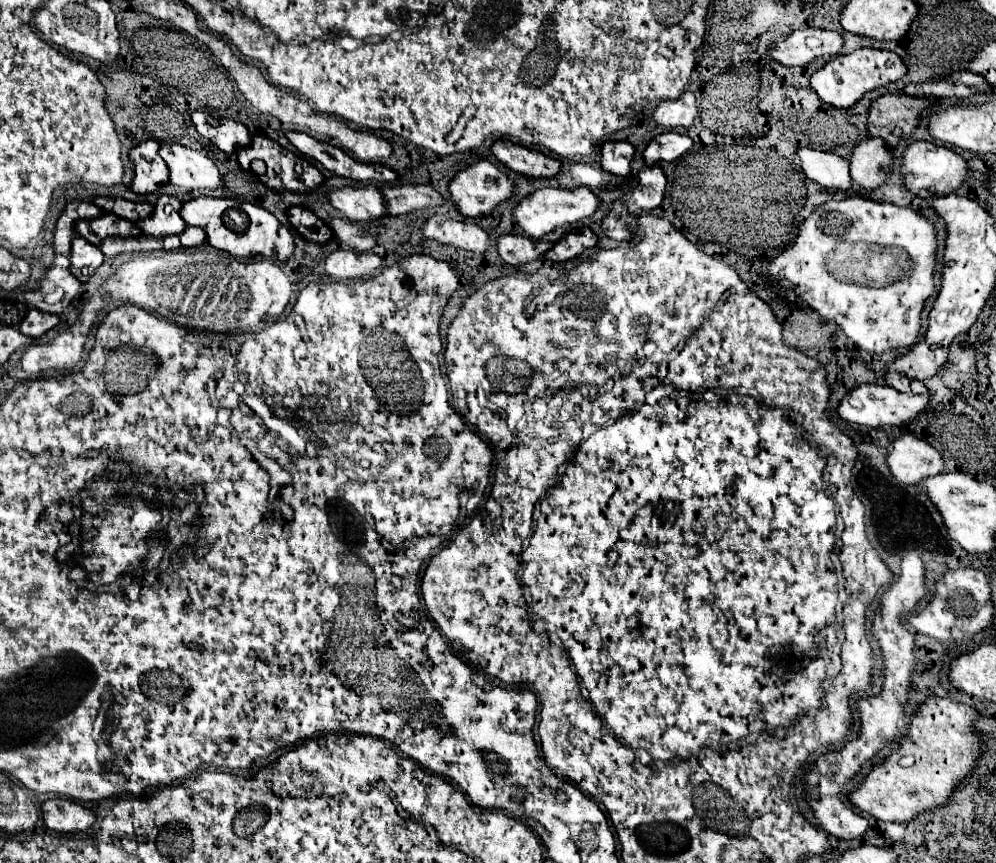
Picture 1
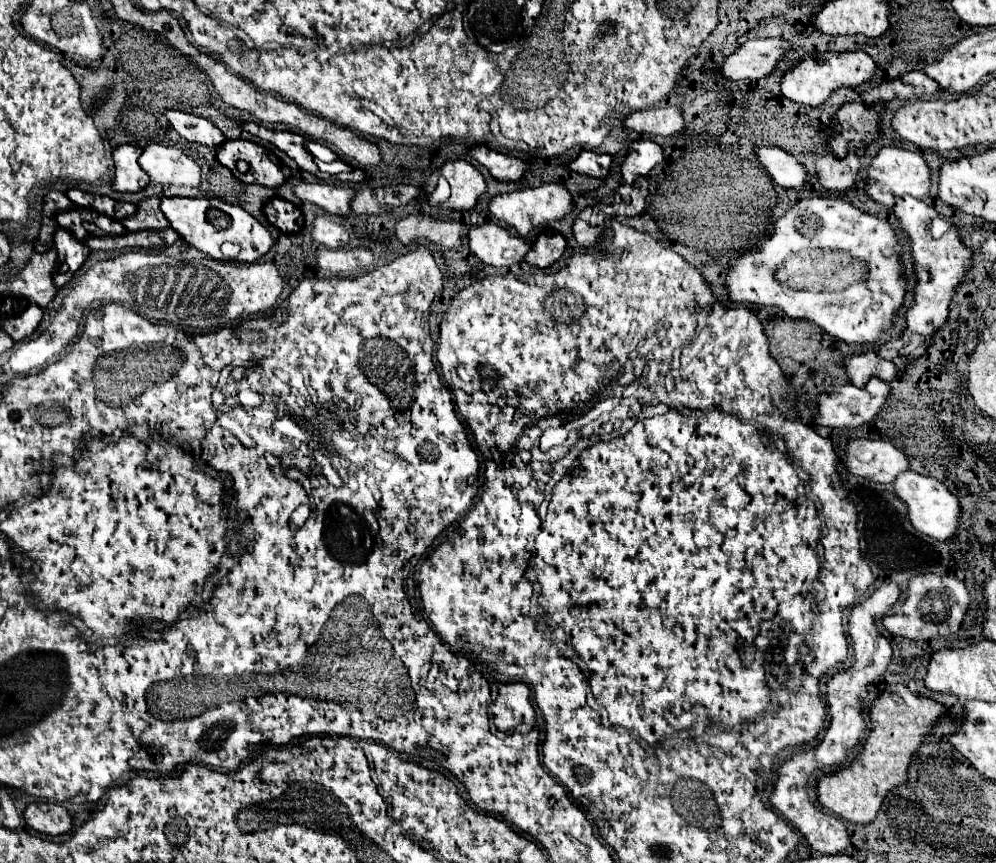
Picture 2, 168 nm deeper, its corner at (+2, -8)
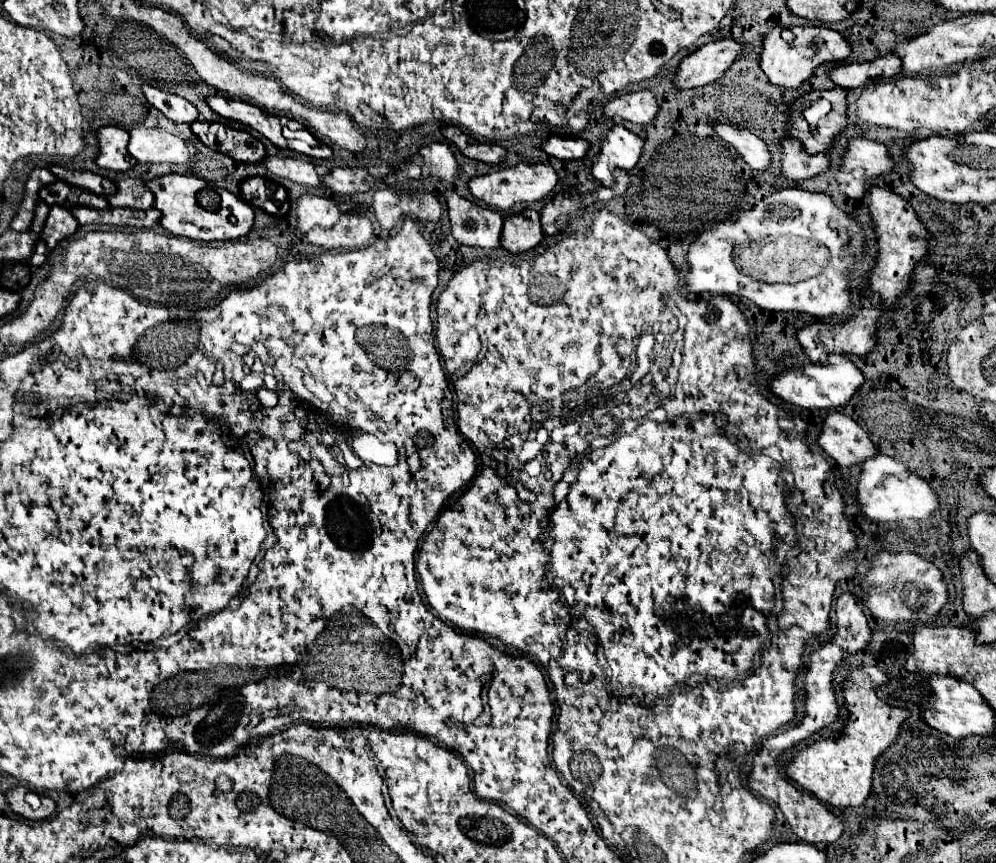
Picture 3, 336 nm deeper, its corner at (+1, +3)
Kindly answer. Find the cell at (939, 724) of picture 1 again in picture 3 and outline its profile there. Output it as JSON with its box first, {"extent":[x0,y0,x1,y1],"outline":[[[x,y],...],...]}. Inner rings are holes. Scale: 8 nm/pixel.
{"extent":[785,667,909,807],"outline":[[[875,667],[875,675],[869,677],[861,669],[853,669],[843,683],[843,697],[847,707],[847,719],[843,721],[843,729],[837,739],[823,739],[805,749],[797,751],[789,763],[785,765],[787,775],[813,793],[819,801],[831,807],[857,807],[863,805],[871,791],[871,775],[875,759],[895,741],[895,735],[907,719],[909,711],[901,707],[893,707],[883,703],[875,687],[883,685],[889,677]]]}

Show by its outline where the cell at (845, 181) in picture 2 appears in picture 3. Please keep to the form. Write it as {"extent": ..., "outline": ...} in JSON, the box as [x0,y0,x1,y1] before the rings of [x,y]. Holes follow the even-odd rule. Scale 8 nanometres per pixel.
{"extent":[781,139,829,181],"outline":[[[787,139],[781,143],[781,173],[785,179],[801,181],[815,177],[817,173],[829,169],[829,159],[823,153],[809,155],[795,143],[795,139]]]}

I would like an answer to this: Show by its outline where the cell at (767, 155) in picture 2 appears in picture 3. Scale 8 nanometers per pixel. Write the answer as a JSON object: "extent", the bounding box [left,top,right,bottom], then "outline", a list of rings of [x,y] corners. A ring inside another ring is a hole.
{"extent":[713,121,769,171],"outline":[[[717,121],[713,125],[715,133],[727,143],[731,145],[741,157],[743,161],[755,169],[755,171],[763,171],[769,167],[769,151],[767,151],[767,143],[763,143],[759,137],[751,135],[749,131],[741,131],[741,129],[735,129],[727,123],[721,123]]]}

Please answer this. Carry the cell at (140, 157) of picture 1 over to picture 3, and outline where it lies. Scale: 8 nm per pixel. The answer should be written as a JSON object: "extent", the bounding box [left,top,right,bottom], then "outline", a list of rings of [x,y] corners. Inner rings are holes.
{"extent":[95,127,133,171],"outline":[[[101,127],[97,131],[99,141],[99,153],[95,163],[103,169],[111,171],[127,171],[133,167],[133,159],[127,153],[129,133],[121,127]]]}

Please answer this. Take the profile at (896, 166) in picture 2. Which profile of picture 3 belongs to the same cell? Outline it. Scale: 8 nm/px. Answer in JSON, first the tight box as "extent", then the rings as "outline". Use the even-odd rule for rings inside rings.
{"extent":[835,139,893,199],"outline":[[[849,139],[841,165],[835,171],[835,181],[847,199],[861,199],[867,191],[867,181],[891,169],[893,161],[883,143]]]}

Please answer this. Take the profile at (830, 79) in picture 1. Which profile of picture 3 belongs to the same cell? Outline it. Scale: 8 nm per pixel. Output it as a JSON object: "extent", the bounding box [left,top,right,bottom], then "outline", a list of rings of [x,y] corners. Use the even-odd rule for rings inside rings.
{"extent":[759,27,849,89],"outline":[[[773,27],[765,39],[763,39],[763,51],[759,55],[759,67],[767,75],[767,79],[783,89],[797,89],[803,81],[807,81],[813,71],[823,63],[843,61],[849,55],[847,41],[833,29],[827,27],[791,27],[795,39],[783,41],[781,39],[781,27]]]}

